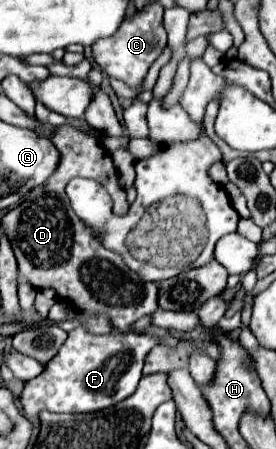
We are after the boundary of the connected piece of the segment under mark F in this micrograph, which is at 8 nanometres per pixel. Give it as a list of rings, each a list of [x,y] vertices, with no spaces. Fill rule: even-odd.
[[[84,326],[72,330],[60,352],[48,362],[48,366],[20,392],[20,412],[30,418],[38,418],[42,410],[48,412],[98,412],[128,398],[142,378],[142,366],[146,354],[160,344],[160,338],[148,334],[124,334],[112,332],[106,336],[92,334]]]

